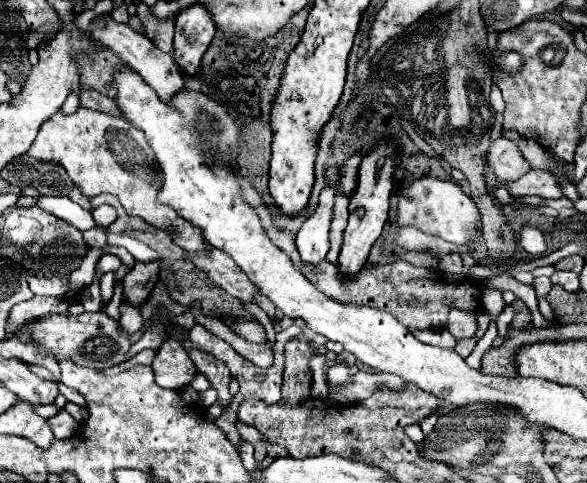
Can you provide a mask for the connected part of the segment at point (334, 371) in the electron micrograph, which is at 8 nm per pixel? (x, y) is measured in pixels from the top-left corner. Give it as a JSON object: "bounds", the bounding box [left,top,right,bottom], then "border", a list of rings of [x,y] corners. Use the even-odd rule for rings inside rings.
{"bounds":[327,364,351,384],"border":[[[335,364],[335,366],[331,366],[327,378],[329,378],[331,384],[343,384],[343,382],[347,382],[351,376],[349,376],[349,372],[347,372],[347,366]]]}

